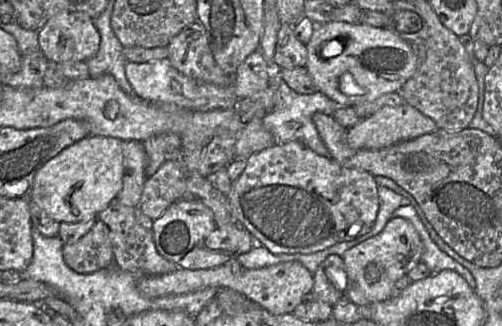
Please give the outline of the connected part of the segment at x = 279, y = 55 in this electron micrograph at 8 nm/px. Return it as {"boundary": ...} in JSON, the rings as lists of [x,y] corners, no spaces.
{"boundary":[[[282,24],[272,61],[274,69],[305,67],[307,63],[306,45],[297,39],[294,26]]]}

